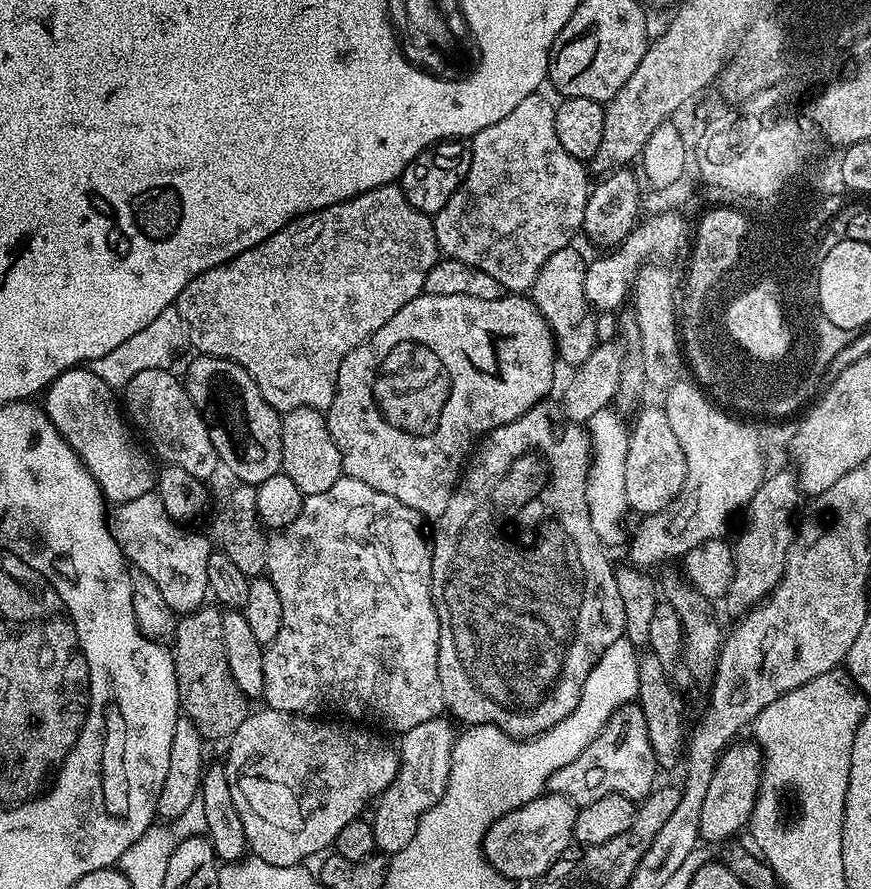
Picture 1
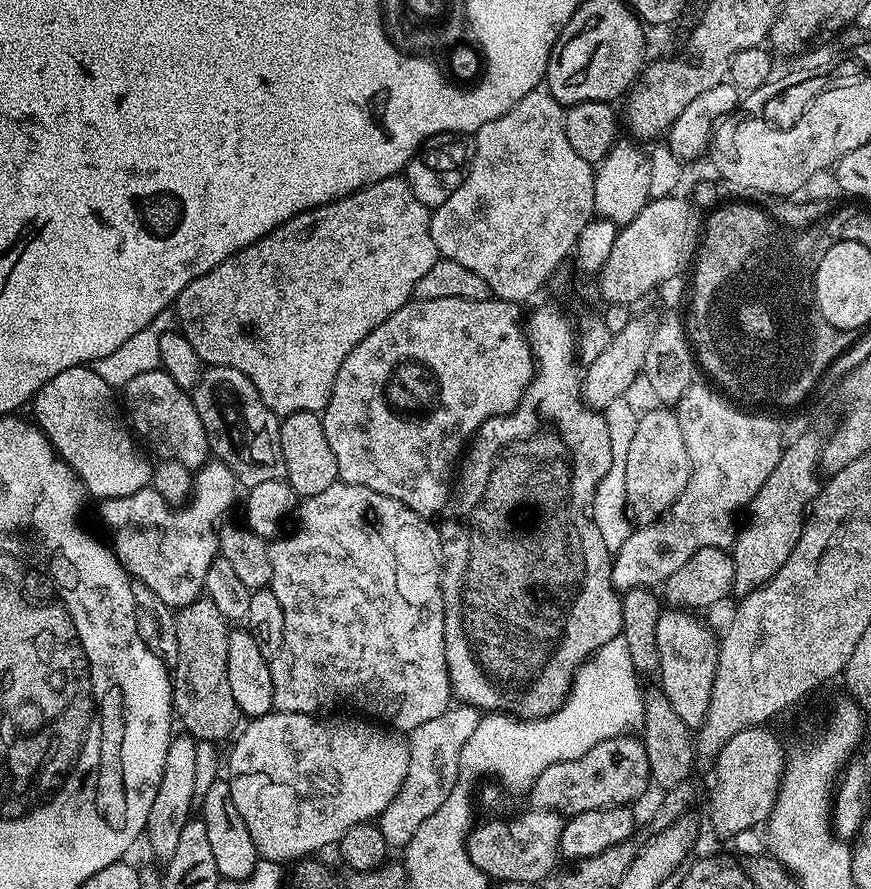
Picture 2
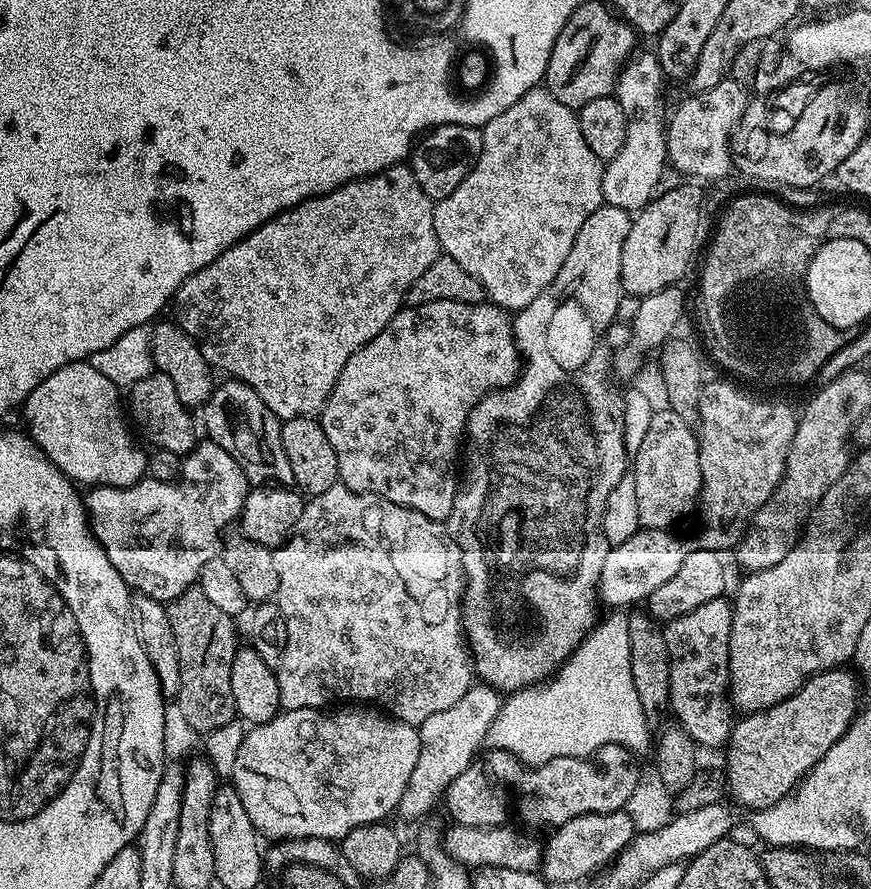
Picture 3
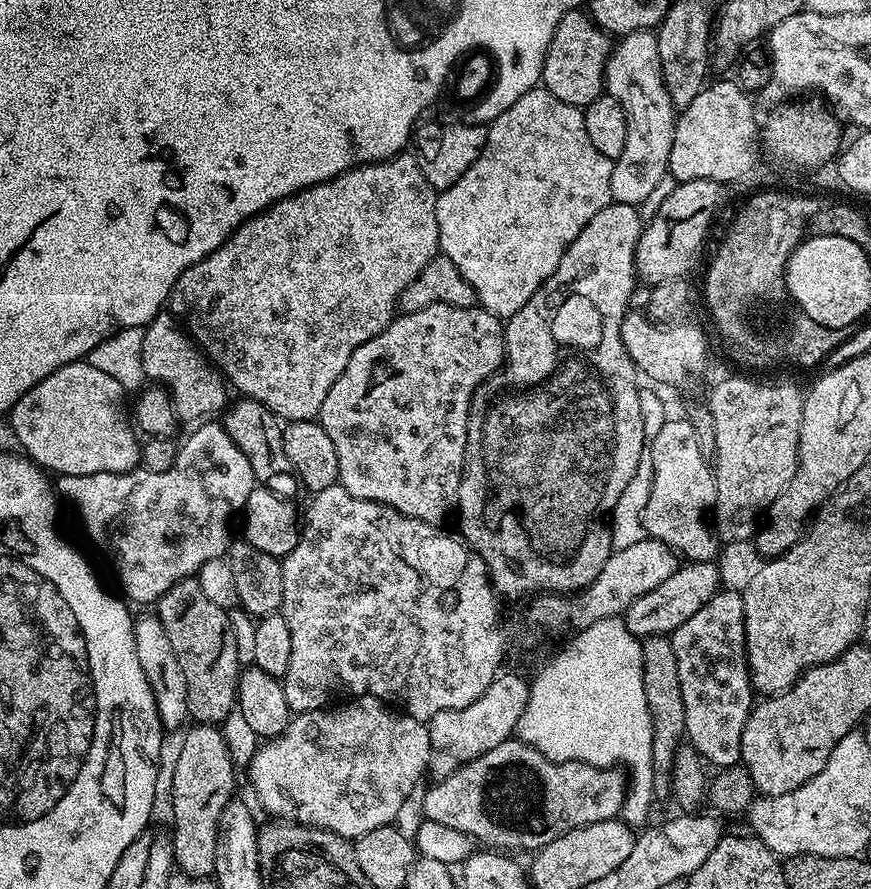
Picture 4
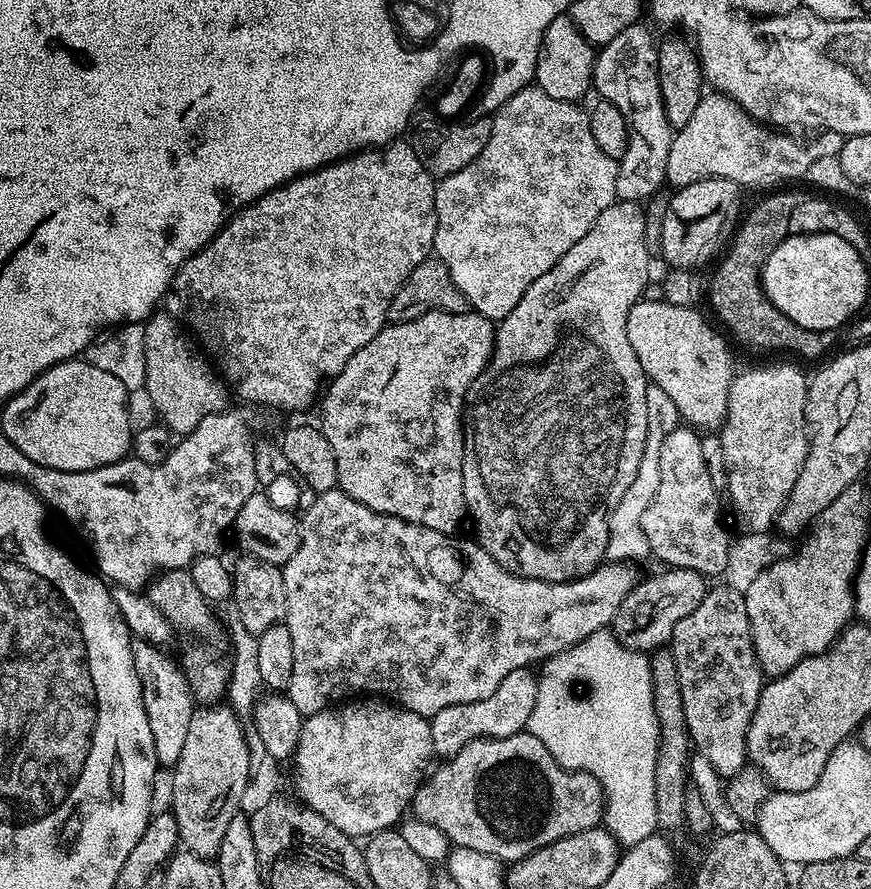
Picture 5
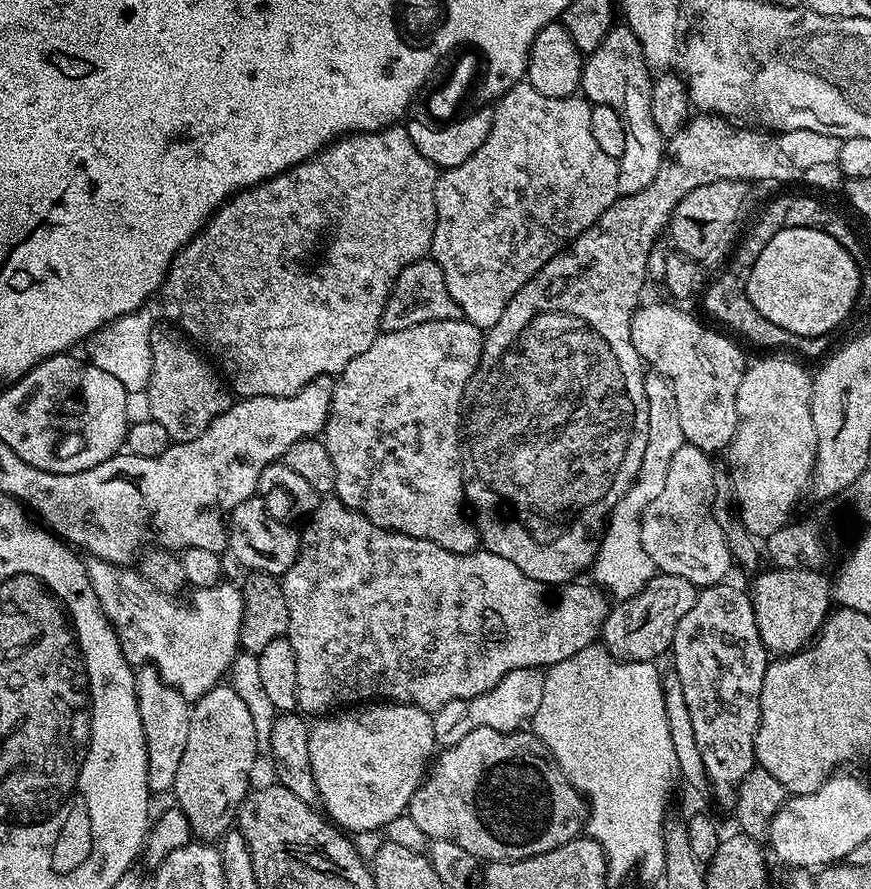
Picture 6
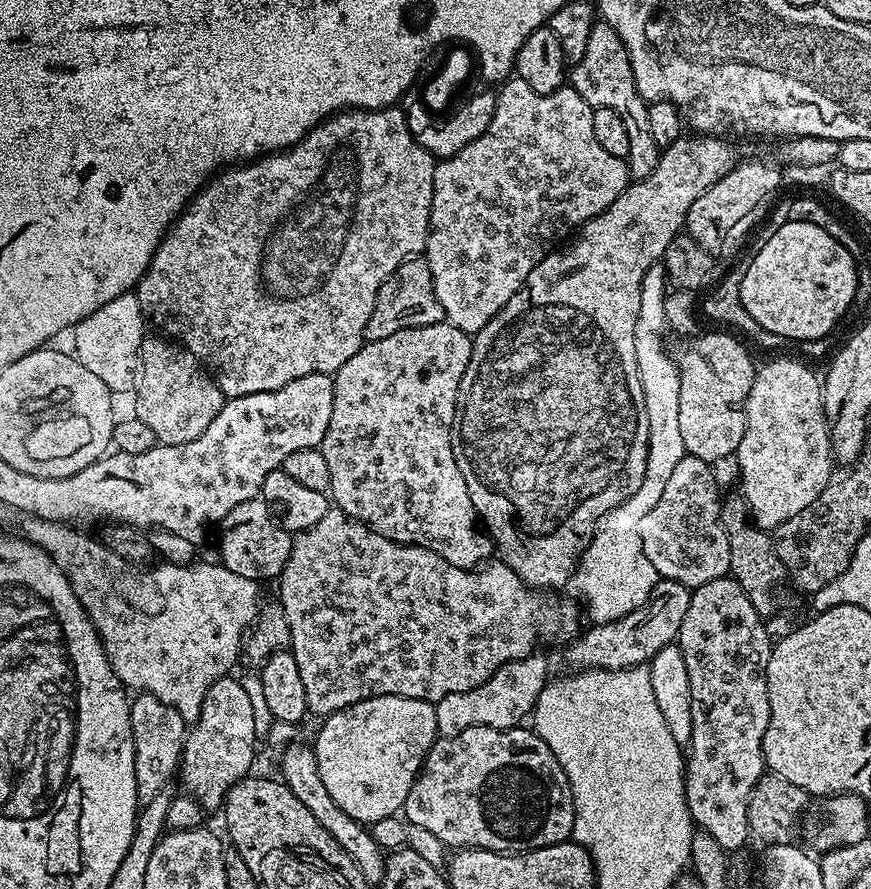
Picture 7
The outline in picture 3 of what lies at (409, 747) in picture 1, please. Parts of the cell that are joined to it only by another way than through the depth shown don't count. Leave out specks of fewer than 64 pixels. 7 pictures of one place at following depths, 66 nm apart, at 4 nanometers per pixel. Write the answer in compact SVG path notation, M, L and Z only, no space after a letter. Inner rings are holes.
M480 682L454 706L450 706L450 710L430 714L426 722L419 724L418 763L414 766L414 774L410 776L410 782L406 786L406 794L402 794L400 799L399 815L404 815L408 820L416 820L419 816L426 815L435 804L439 805L443 801L450 782L454 782L454 778L458 778L462 770L472 765L478 753L485 747L488 731L494 718L498 718L501 703L501 693Z

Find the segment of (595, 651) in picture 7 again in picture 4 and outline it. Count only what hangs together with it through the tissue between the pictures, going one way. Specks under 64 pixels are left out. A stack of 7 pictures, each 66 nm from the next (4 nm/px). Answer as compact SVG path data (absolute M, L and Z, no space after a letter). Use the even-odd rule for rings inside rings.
M713 561L684 562L677 567L674 574L670 574L670 578L666 578L666 582L654 586L650 594L642 594L642 598L634 601L622 618L630 634L637 638L668 636L675 628L682 626L686 618L692 617L697 610L702 610L702 606L706 606L706 602L710 602L710 598L714 598L721 588L720 570Z

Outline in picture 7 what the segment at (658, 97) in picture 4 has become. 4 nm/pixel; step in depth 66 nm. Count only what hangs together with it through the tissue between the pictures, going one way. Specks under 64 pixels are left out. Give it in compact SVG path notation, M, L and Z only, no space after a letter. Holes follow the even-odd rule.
M597 22L593 24L590 30L590 42L586 42L586 54L581 60L575 61L570 76L574 81L574 87L578 94L582 94L582 98L586 98L586 102L591 108L605 108L606 110L614 110L620 113L622 122L626 122L626 132L630 134L630 154L626 157L628 162L628 174L633 181L646 178L653 170L657 162L660 161L660 149L654 142L654 138L650 135L650 118L648 117L648 104L642 98L642 94L638 94L638 86L634 82L634 70L630 64L630 54L626 50L626 46L622 42L622 38L618 38L618 34L609 24Z

